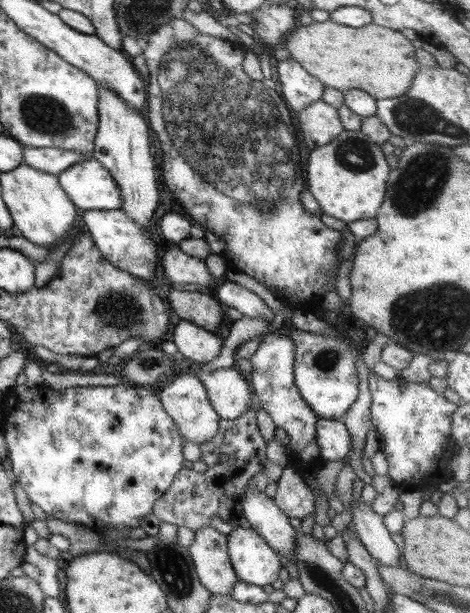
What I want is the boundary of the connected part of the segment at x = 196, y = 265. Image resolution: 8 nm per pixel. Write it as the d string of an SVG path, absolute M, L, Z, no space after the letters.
M171 246L160 257L160 265L167 275L167 279L174 286L182 284L199 284L209 286L211 276L205 260L187 255L181 248Z

